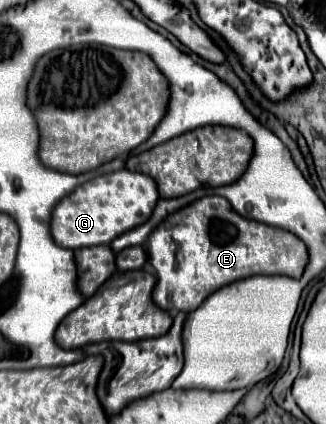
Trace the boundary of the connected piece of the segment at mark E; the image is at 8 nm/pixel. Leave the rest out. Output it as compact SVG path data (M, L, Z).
M219 195L197 199L165 217L147 237L145 251L157 275L153 301L169 313L177 307L193 311L215 289L251 275L287 275L297 279L307 263L301 239L289 231L241 217Z

